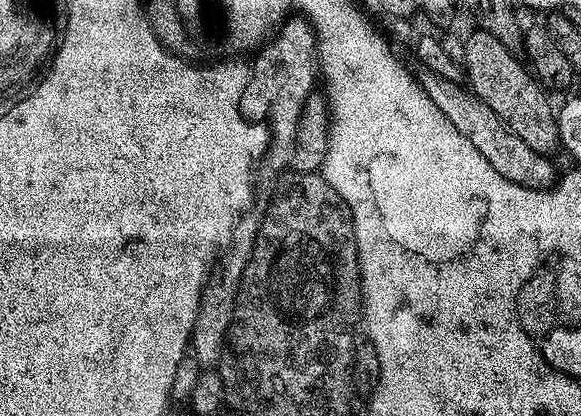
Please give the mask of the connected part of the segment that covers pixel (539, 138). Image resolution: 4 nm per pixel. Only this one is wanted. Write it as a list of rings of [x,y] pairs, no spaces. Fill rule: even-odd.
[[[475,30],[463,38],[463,47],[466,85],[478,98],[485,100],[501,121],[533,148],[533,152],[550,155],[551,149],[559,146],[559,124],[556,111],[553,106],[551,110],[551,102],[547,99],[550,98],[548,91],[536,82],[534,74],[520,59],[520,63],[515,59],[514,52],[497,35],[487,30]]]

